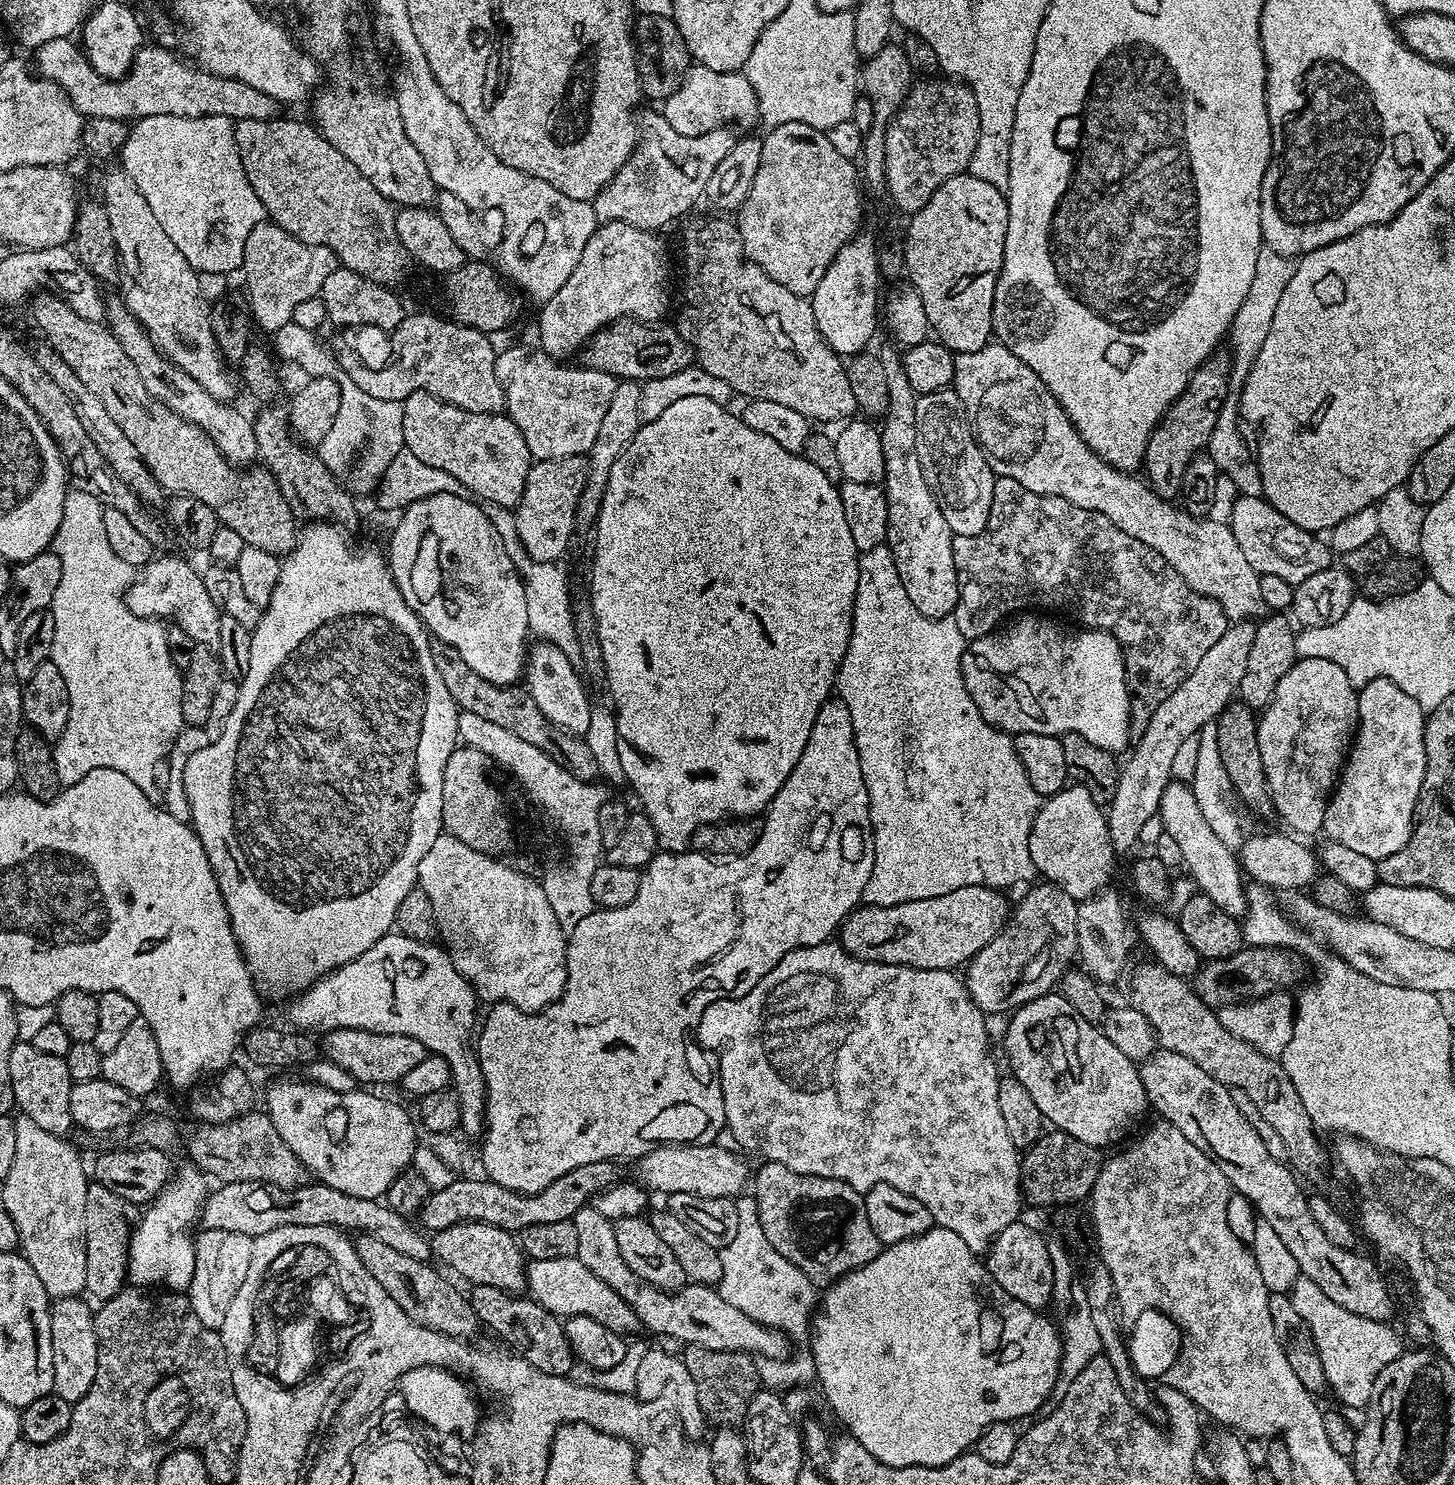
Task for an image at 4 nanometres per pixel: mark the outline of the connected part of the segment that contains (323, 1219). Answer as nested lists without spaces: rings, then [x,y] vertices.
[[[258,1182],[220,1184],[204,1197],[198,1217],[201,1229],[234,1230],[253,1238],[270,1234],[270,1230],[278,1230],[278,1226],[330,1226],[349,1234],[378,1238],[378,1242],[398,1250],[398,1254],[431,1261],[429,1237],[410,1223],[409,1217],[395,1212],[383,1199],[354,1198],[319,1182],[305,1182],[299,1188],[271,1188]]]

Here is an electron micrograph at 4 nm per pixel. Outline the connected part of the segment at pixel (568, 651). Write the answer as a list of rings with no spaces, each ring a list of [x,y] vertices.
[[[487,504],[484,511],[495,530],[498,531],[498,536],[502,539],[503,548],[506,550],[506,556],[510,558],[513,569],[524,581],[529,631],[539,641],[549,642],[556,648],[560,648],[573,664],[579,663],[581,650],[574,631],[574,608],[573,605],[570,606],[570,580],[567,570],[562,566],[563,563],[542,563],[530,558],[518,536],[516,515],[511,509],[500,507],[497,504]]]

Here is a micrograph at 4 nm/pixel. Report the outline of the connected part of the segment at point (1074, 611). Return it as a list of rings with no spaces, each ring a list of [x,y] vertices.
[[[996,477],[986,526],[976,536],[953,536],[952,545],[954,570],[958,578],[954,619],[965,641],[971,642],[985,636],[1005,618],[1023,613],[1027,604],[1033,604],[1036,610],[1053,608],[1056,612],[1065,612],[1081,620],[1084,628],[1109,632],[1124,652],[1132,738],[1144,733],[1146,722],[1150,722],[1150,714],[1154,714],[1154,710],[1158,710],[1158,706],[1162,706],[1162,702],[1166,702],[1166,698],[1170,698],[1170,694],[1182,686],[1184,679],[1194,674],[1206,650],[1210,650],[1210,646],[1214,646],[1214,642],[1226,634],[1230,623],[1228,615],[1222,606],[1218,606],[1218,602],[1214,602],[1214,598],[1206,598],[1198,594],[1198,590],[1190,590],[1182,574],[1178,574],[1178,570],[1174,570],[1174,566],[1170,566],[1170,562],[1166,562],[1158,550],[1118,530],[1118,526],[1114,526],[1106,514],[1082,510],[1082,506],[1066,502],[1066,498],[1034,494],[1034,490],[1026,490],[1026,486],[1014,482],[1014,478]]]

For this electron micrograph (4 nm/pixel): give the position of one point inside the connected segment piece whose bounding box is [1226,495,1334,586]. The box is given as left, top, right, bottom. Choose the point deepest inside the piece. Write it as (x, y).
(1255, 523)

